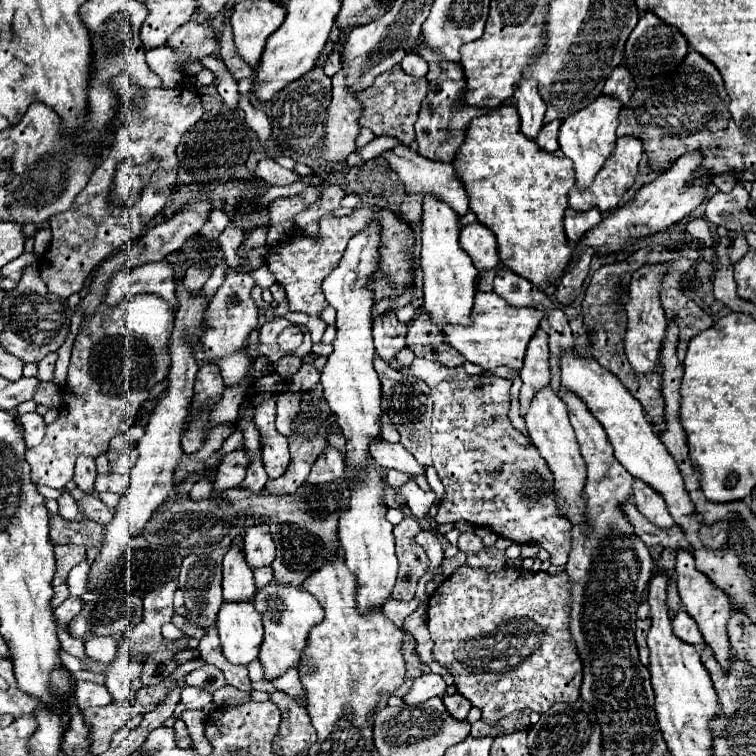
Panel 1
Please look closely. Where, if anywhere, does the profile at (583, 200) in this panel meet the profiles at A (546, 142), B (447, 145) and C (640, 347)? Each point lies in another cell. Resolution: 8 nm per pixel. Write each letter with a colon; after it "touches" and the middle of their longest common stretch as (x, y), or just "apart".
A: apart
B: apart
C: apart

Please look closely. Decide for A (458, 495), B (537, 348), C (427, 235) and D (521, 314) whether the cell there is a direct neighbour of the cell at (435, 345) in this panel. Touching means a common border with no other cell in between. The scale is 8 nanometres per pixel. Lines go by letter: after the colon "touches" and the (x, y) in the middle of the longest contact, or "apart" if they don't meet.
A: touches (438, 362)
B: apart
C: touches (431, 318)
D: touches (452, 346)

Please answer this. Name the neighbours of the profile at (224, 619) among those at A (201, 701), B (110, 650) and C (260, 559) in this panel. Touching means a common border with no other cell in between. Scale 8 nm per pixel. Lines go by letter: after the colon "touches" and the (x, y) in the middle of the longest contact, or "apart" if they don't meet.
A: apart
B: apart
C: apart

